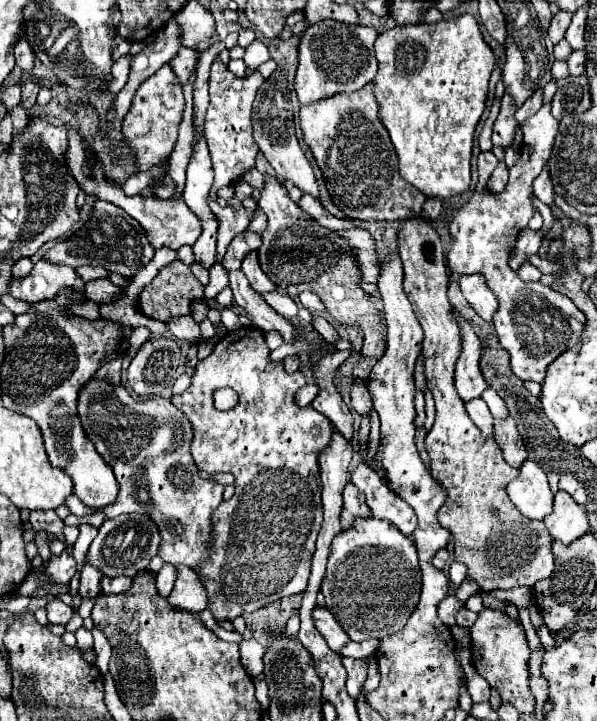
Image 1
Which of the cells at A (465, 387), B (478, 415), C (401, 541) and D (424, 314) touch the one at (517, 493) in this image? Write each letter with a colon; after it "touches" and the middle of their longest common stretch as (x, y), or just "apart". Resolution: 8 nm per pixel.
A: apart
B: apart
C: apart
D: touches (513, 503)

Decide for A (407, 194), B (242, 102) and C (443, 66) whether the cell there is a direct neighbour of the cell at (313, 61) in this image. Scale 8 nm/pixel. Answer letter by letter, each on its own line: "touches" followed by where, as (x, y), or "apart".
A: touches (337, 93)
B: apart
C: touches (376, 58)

